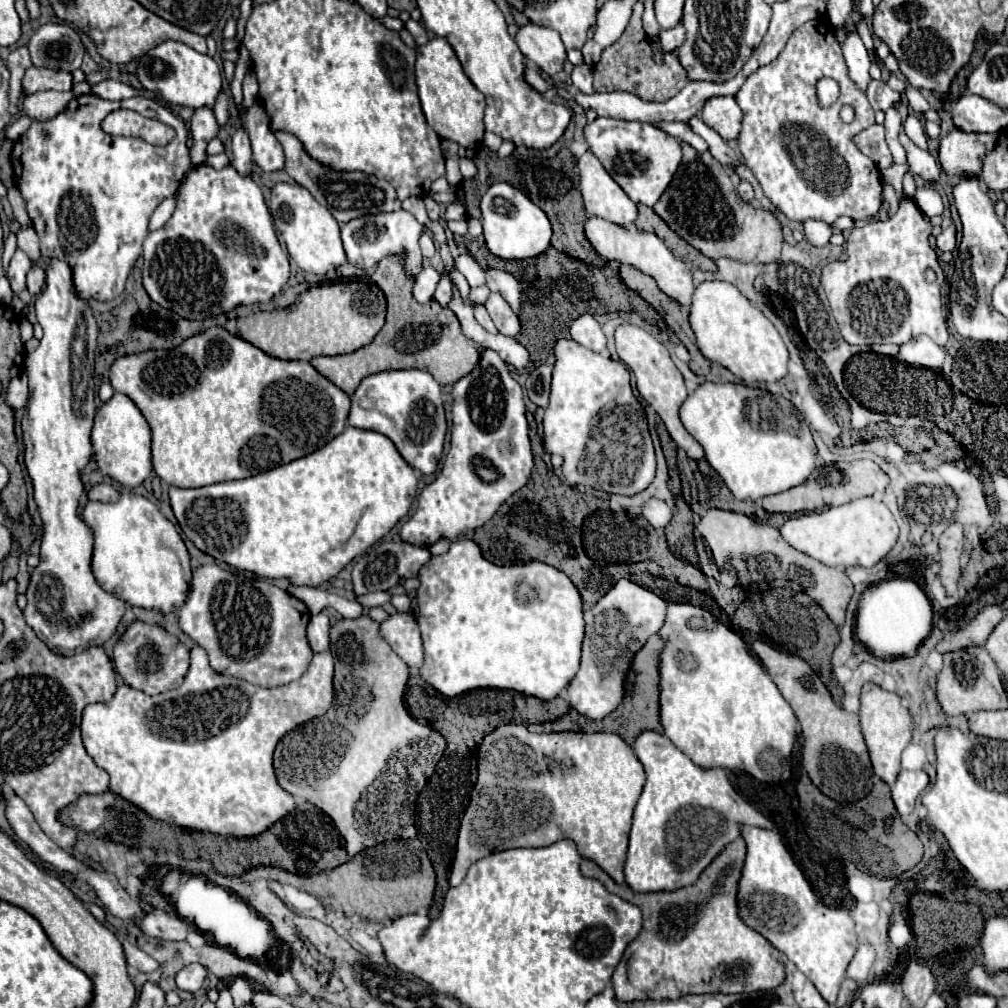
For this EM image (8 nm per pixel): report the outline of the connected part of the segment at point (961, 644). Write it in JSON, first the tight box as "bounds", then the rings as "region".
{"bounds":[937,605,1003,653],"region":[[[989,605],[985,607],[965,629],[957,631],[949,641],[947,637],[937,645],[939,653],[947,651],[959,651],[971,645],[985,645],[987,637],[991,635],[991,629],[1003,619],[1003,609],[999,605]]]}

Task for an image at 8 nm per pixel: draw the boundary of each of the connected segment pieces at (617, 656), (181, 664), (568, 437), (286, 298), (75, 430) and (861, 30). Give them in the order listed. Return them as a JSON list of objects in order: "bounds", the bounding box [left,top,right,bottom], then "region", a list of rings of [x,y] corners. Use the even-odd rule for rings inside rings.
[{"bounds":[565,577,665,719],"region":[[[623,577],[621,581],[617,581],[617,585],[601,597],[601,601],[591,609],[585,611],[585,641],[583,641],[583,657],[581,657],[581,669],[579,673],[573,677],[573,681],[569,683],[567,691],[565,691],[565,699],[569,701],[571,707],[575,707],[575,711],[579,715],[585,715],[587,719],[605,719],[609,713],[613,713],[623,697],[625,697],[625,681],[629,677],[629,667],[631,661],[635,657],[635,653],[641,651],[641,647],[645,645],[645,641],[659,633],[659,629],[663,627],[665,621],[665,601],[661,597],[657,597],[655,593],[651,593],[645,587],[635,585],[633,581],[629,581],[627,577]]]},{"bounds":[113,621,189,695],"region":[[[135,621],[115,645],[113,663],[127,685],[147,695],[159,695],[177,689],[183,683],[189,669],[189,649],[185,649],[185,645],[177,637],[169,635],[165,629]]]},{"bounds":[543,339,655,497],"region":[[[559,339],[555,345],[555,369],[553,369],[553,383],[551,383],[551,401],[549,407],[545,409],[545,417],[543,417],[543,445],[547,453],[559,453],[563,457],[563,479],[571,485],[583,485],[583,487],[593,487],[597,491],[605,491],[605,493],[617,493],[617,495],[625,495],[625,497],[633,497],[637,493],[641,493],[643,489],[647,489],[651,485],[651,481],[655,479],[655,453],[653,453],[653,443],[651,443],[651,435],[649,435],[649,427],[647,427],[647,419],[645,419],[645,409],[643,405],[637,401],[637,397],[631,391],[629,385],[629,369],[613,359],[607,359],[599,353],[593,353],[589,349],[583,349],[583,345],[575,343],[573,339]]]},{"bounds":[277,283,308,308],"region":[[[302,283],[294,288],[288,288],[284,291],[284,294],[280,295],[280,300],[278,302],[277,308],[287,308],[293,304],[299,294],[308,289],[307,283]]]},{"bounds":[24,259,125,653],"region":[[[51,259],[47,265],[47,285],[35,301],[37,321],[43,327],[43,339],[39,347],[25,357],[25,373],[31,385],[31,397],[27,403],[29,423],[24,423],[24,462],[33,479],[35,503],[43,521],[41,537],[41,563],[31,575],[27,589],[27,607],[25,621],[35,631],[35,635],[47,643],[55,653],[79,653],[91,645],[103,645],[109,641],[125,613],[125,603],[115,595],[107,593],[91,571],[91,551],[93,551],[93,533],[81,521],[77,513],[79,497],[83,495],[83,483],[79,471],[89,463],[91,449],[91,427],[95,417],[95,391],[93,391],[93,353],[97,343],[97,323],[87,305],[73,291],[71,267],[61,259]]]},{"bounds":[855,9,876,64],"region":[[[855,9],[855,12],[857,14],[859,14],[861,17],[861,21],[860,21],[859,27],[858,27],[858,33],[860,35],[863,43],[865,44],[867,50],[868,50],[871,62],[873,64],[876,64],[876,62],[874,60],[874,53],[873,53],[874,44],[873,44],[872,32],[866,22],[865,17],[863,17],[863,15],[861,15],[861,13],[859,13],[859,9]]]}]

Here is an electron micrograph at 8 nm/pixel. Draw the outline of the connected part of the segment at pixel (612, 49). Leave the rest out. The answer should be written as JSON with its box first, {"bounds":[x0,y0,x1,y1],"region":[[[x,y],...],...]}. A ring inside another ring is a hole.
{"bounds":[593,1,689,101],"region":[[[637,1],[625,33],[619,37],[619,41],[615,41],[603,51],[601,61],[593,67],[595,89],[599,93],[609,93],[609,91],[635,93],[643,101],[667,101],[675,97],[675,93],[679,93],[683,85],[689,83],[687,71],[683,69],[683,65],[679,65],[679,59],[673,53],[663,53],[661,63],[653,59],[651,41],[641,27],[641,15],[643,15],[643,3]]]}

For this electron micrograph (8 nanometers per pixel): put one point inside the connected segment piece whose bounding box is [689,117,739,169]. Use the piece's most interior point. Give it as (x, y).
(719, 149)

